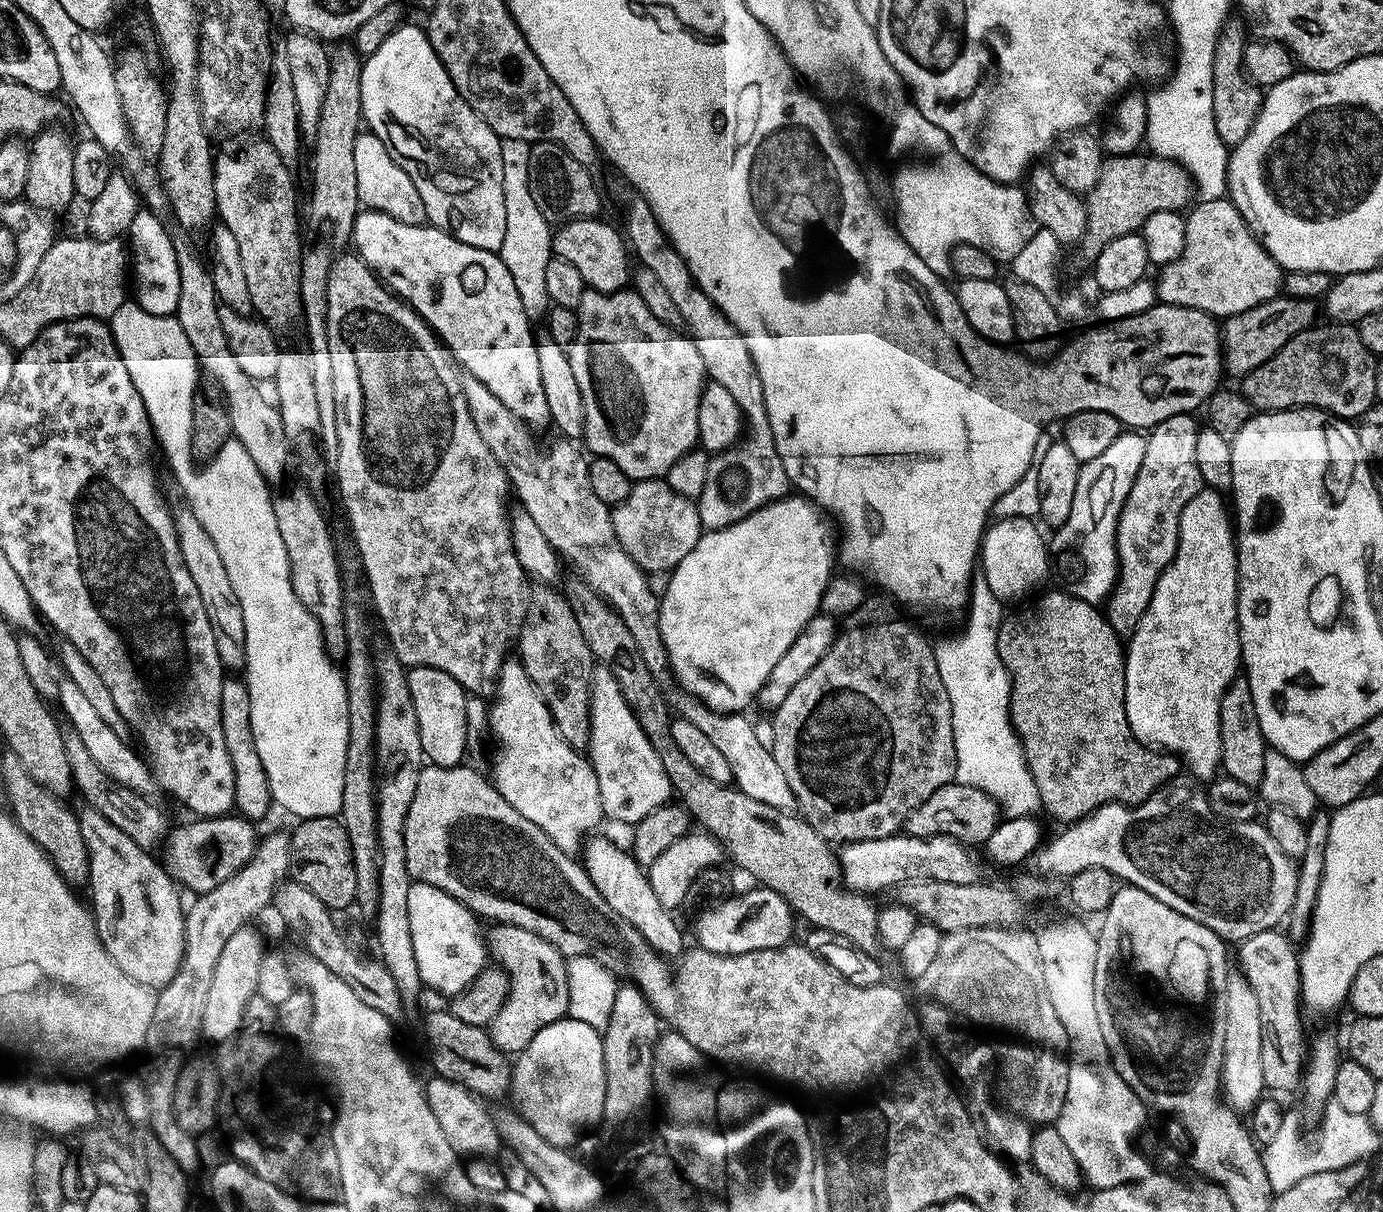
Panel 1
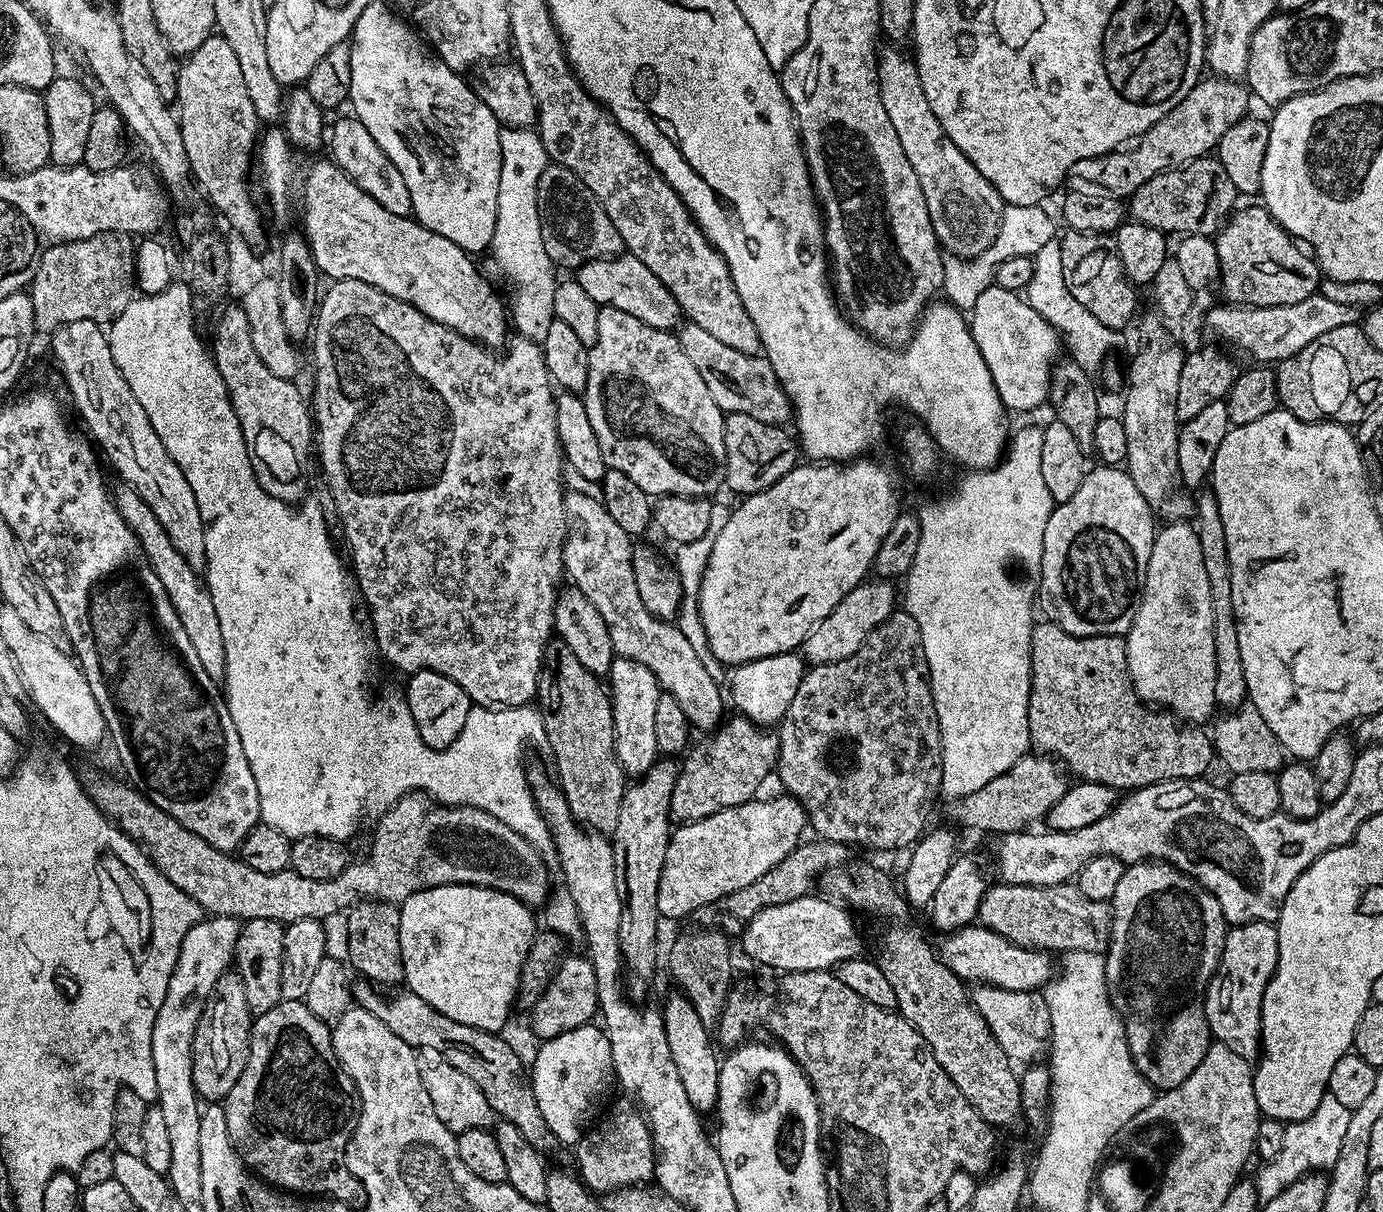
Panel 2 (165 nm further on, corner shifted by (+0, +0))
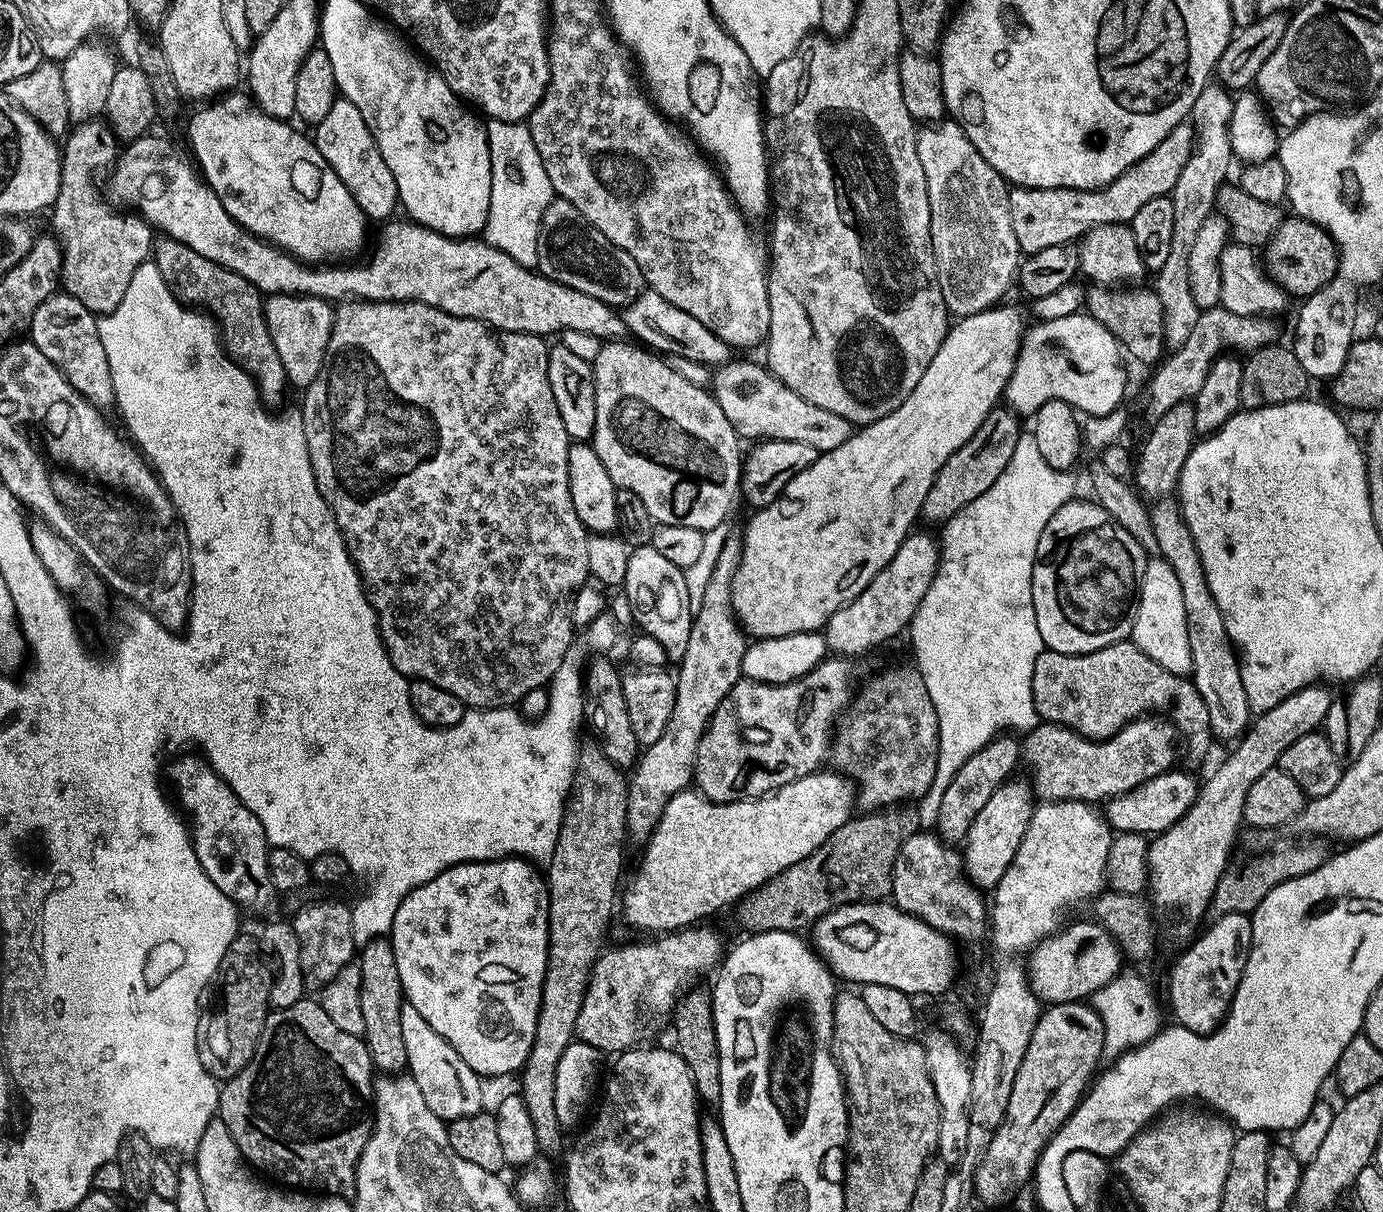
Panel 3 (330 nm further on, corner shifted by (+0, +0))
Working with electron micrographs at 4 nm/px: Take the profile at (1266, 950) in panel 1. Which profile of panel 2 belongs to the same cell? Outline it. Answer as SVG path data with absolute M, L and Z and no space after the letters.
M1255 920L1249 924L1229 927L1224 934L1224 949L1220 955L1220 964L1212 976L1208 989L1204 992L1204 1013L1213 1041L1225 1044L1234 1054L1246 1061L1259 1061L1262 1055L1262 998L1270 978L1278 966L1278 934L1275 923Z

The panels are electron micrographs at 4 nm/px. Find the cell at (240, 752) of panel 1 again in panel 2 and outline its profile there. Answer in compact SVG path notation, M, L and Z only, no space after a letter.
M120 486L117 492L114 492L114 503L122 518L132 528L132 532L138 538L140 549L148 557L152 568L158 574L166 594L182 626L186 630L190 642L194 642L194 650L198 650L198 658L202 661L202 666L206 674L217 682L223 681L224 678L224 647L222 646L222 628L218 622L218 614L214 614L214 602L210 598L207 587L202 586L201 577L190 567L174 550L174 542L166 538L166 530L162 530L162 522L154 518L154 510L142 502L140 495L127 486Z

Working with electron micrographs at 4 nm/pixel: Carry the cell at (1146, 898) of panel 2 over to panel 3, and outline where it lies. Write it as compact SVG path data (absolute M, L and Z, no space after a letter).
M1316 682L1309 683L1307 688L1284 697L1282 702L1278 702L1278 706L1274 706L1274 710L1259 713L1249 723L1244 735L1235 741L1236 749L1209 774L1205 784L1203 781L1199 785L1196 801L1190 806L1190 810L1177 824L1167 828L1165 832L1151 837L1148 845L1148 887L1146 892L1150 897L1155 919L1161 925L1168 924L1170 939L1191 941L1201 927L1200 919L1206 914L1209 915L1214 890L1218 886L1222 874L1230 867L1228 851L1231 850L1232 843L1235 842L1236 835L1239 834L1240 828L1242 829L1244 824L1246 794L1250 794L1250 786L1254 786L1254 782L1258 782L1258 778L1262 778L1262 774L1266 774L1266 770L1279 765L1282 750L1286 750L1286 746L1298 742L1298 738L1317 731L1323 725L1334 696L1333 693L1330 694L1326 689L1319 687L1324 686Z

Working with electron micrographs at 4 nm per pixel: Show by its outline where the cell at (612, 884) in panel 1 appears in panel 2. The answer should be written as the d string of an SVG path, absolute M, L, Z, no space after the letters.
M672 990L665 998L662 1015L666 1026L666 1044L670 1046L670 1058L674 1058L674 1066L678 1066L678 1078L682 1078L686 1098L690 1098L697 1112L707 1114L716 1108L718 1102L718 1082L722 1063L721 1057L716 1057L717 1045L714 1043L713 1033L712 1036L708 1033L711 1032L709 1025L704 1024L702 1018L698 1018L698 1010L694 1010L692 1003L679 991Z

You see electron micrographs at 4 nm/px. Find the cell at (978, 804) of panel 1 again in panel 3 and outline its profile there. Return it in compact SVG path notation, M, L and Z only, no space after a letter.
M1145 714L1141 716L1139 720L1130 720L1126 727L1115 732L1109 740L1088 740L1085 736L1079 736L1074 730L1063 728L1061 724L1049 724L1047 722L1037 724L1022 740L1022 760L1025 765L1028 763L1028 768L1032 771L1030 783L1035 799L1040 802L1047 802L1050 800L1083 800L1085 802L1097 802L1096 800L1100 800L1099 802L1107 802L1111 800L1113 796L1126 794L1130 790L1134 790L1134 786L1138 786L1150 778L1160 776L1163 772L1169 771L1169 769L1173 767L1172 759L1176 756L1176 740L1178 744L1178 733L1176 731L1176 725L1172 723L1171 719L1164 718L1164 720L1159 720L1160 718L1161 717L1156 714Z

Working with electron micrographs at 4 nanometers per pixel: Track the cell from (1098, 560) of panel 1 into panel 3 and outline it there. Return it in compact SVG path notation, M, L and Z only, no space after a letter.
M1080 499L1069 500L1046 522L1032 571L1034 618L1038 618L1038 634L1042 634L1045 649L1075 656L1102 650L1102 646L1131 637L1140 579L1149 562L1143 546L1108 517L1103 506L1091 499Z

